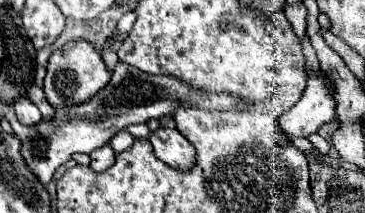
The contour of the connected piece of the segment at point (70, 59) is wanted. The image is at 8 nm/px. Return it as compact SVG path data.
M75 40L61 50L61 58L57 58L57 50L51 54L43 90L53 108L63 108L63 106L71 106L71 104L89 100L93 94L97 94L109 82L109 76L111 76L111 72L107 70L103 56L95 50L95 46L85 40Z

